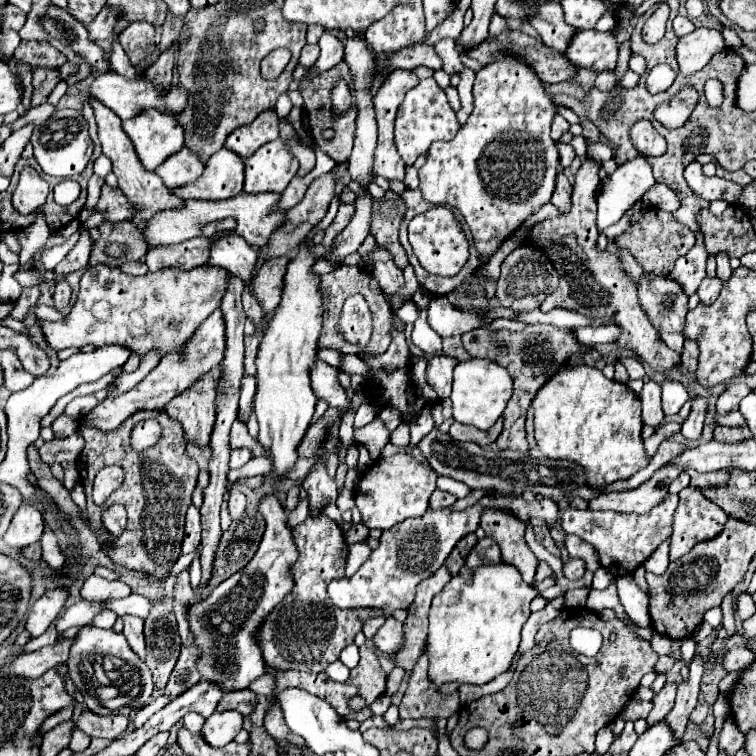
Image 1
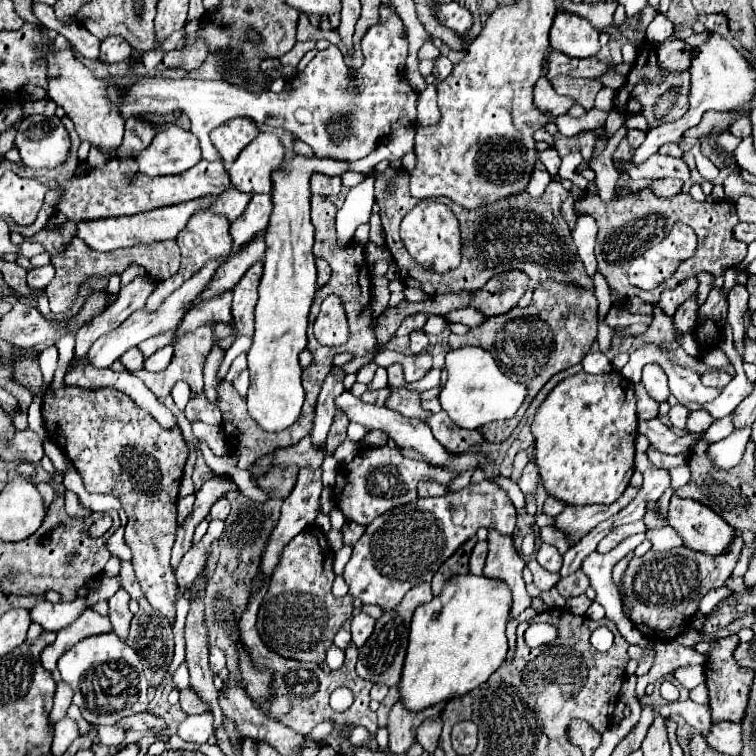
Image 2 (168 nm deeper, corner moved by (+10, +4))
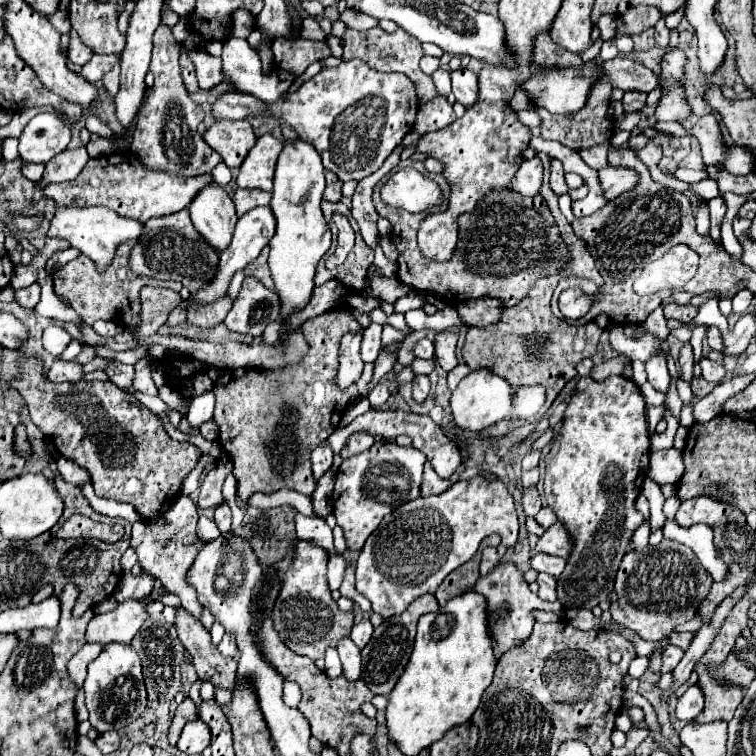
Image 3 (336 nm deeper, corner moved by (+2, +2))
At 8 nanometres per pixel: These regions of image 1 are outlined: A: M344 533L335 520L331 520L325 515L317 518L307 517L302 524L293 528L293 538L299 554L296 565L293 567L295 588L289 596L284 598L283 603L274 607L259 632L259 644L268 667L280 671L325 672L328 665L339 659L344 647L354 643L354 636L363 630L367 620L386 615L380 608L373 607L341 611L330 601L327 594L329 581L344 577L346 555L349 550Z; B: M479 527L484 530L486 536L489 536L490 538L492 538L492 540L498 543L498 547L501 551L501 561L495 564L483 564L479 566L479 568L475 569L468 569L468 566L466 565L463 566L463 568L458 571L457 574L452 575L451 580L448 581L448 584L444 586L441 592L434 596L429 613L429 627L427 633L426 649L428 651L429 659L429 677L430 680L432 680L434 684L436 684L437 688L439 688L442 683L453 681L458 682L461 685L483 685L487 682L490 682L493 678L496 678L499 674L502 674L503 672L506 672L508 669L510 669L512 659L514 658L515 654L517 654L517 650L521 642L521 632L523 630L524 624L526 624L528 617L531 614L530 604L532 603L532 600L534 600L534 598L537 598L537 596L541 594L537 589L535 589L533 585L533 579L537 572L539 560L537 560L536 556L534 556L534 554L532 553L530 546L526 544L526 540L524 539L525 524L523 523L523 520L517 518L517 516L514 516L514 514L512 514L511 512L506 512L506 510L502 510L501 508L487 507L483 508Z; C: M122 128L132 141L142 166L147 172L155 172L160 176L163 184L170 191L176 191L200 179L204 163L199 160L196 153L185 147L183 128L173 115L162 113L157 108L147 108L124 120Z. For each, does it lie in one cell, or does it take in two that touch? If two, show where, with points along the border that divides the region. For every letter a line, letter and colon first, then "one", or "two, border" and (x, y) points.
A: one
B: two, border (501, 561), (511, 563), (517, 569), (522, 579), (532, 585)
C: two, border (184, 147), (170, 155), (155, 171)

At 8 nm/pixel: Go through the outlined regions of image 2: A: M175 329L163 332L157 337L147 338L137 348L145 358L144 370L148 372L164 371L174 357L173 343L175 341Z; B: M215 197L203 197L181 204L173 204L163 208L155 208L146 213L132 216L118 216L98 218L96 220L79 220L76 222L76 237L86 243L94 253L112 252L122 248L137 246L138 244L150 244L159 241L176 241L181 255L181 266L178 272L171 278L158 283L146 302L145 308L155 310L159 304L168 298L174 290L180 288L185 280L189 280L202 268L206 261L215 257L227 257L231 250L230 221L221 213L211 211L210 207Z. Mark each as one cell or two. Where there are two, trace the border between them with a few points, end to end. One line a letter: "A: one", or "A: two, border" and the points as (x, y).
A: two, border (172, 345), (169, 343), (145, 358)
B: two, border (209, 208), (199, 208), (186, 221), (185, 226), (177, 234), (175, 240)

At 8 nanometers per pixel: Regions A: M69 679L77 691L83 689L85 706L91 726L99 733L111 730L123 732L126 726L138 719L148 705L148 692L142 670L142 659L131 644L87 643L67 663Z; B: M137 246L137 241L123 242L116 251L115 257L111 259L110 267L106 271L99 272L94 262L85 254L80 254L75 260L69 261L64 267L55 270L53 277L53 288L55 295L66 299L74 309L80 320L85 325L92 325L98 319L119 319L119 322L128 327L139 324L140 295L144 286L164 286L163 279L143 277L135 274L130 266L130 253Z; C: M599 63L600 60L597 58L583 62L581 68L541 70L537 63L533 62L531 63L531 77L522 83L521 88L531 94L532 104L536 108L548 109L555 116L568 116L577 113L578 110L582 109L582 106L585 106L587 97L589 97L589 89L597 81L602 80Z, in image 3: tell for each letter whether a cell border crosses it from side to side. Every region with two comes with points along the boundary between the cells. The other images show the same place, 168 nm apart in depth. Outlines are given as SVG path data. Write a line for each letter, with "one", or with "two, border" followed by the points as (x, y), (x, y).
A: two, border (103, 645), (99, 653), (86, 666), (83, 688)
B: one
C: one

